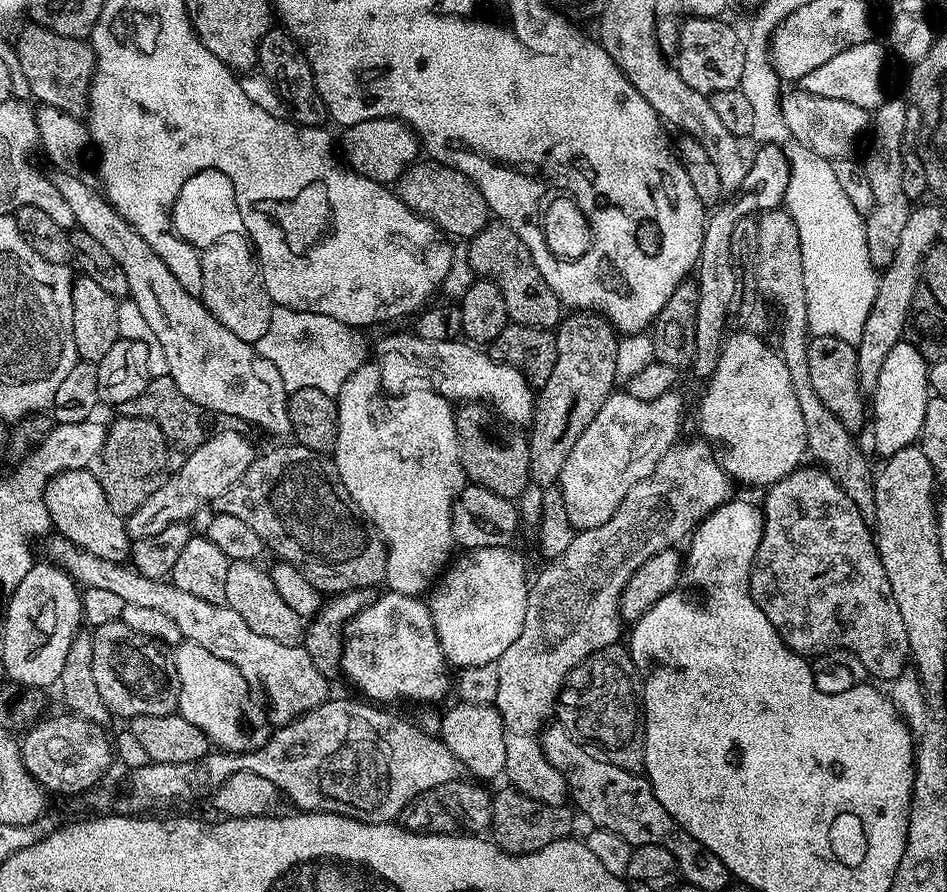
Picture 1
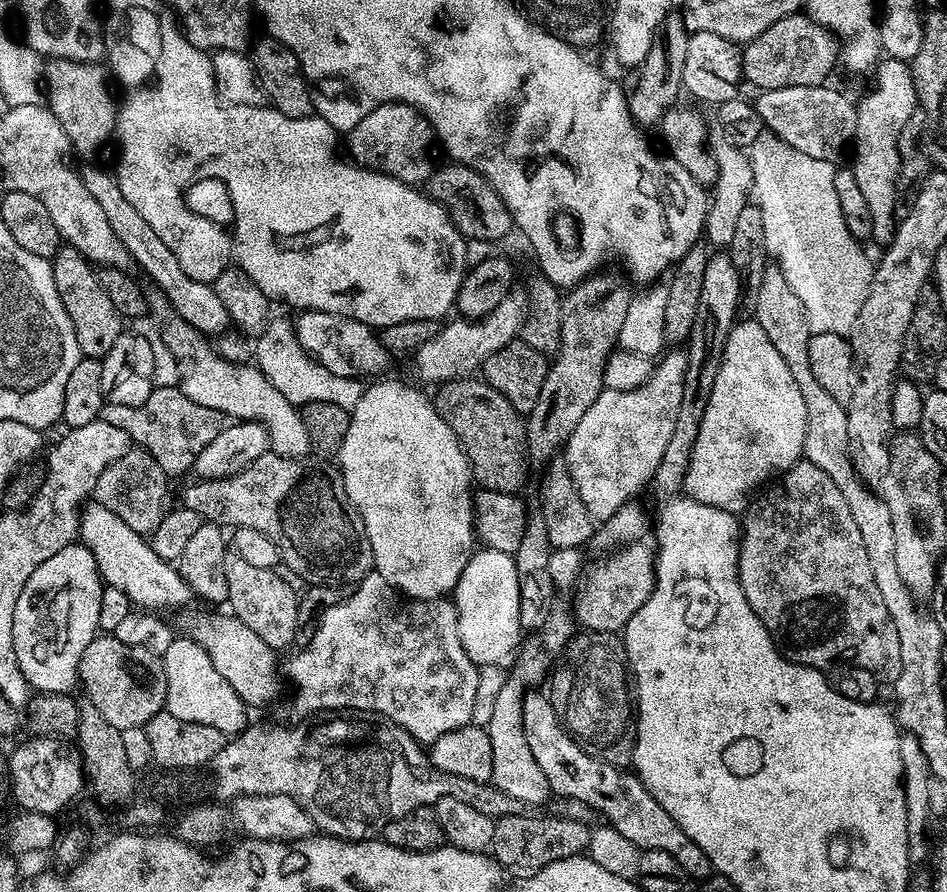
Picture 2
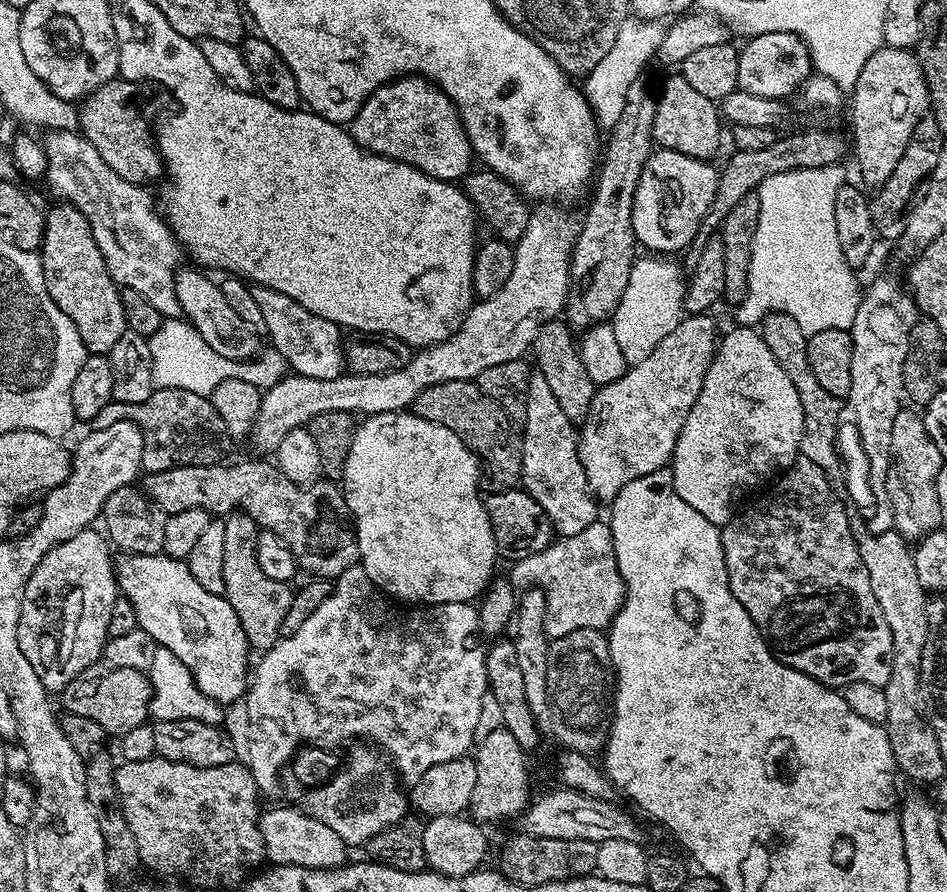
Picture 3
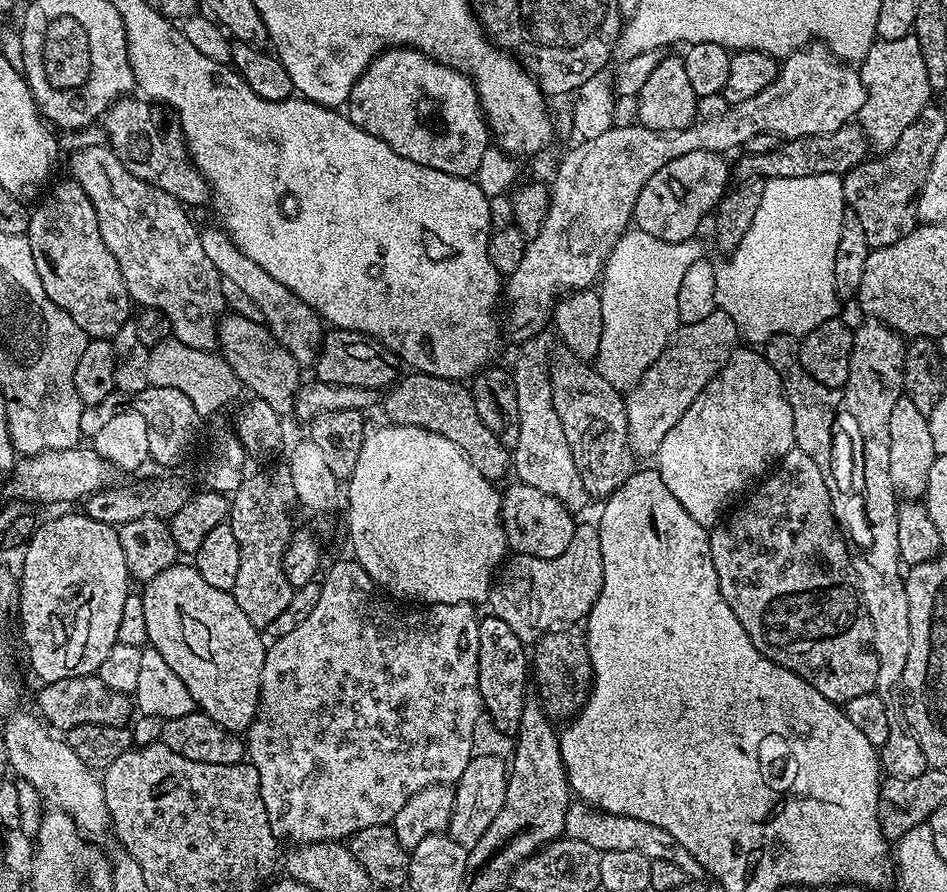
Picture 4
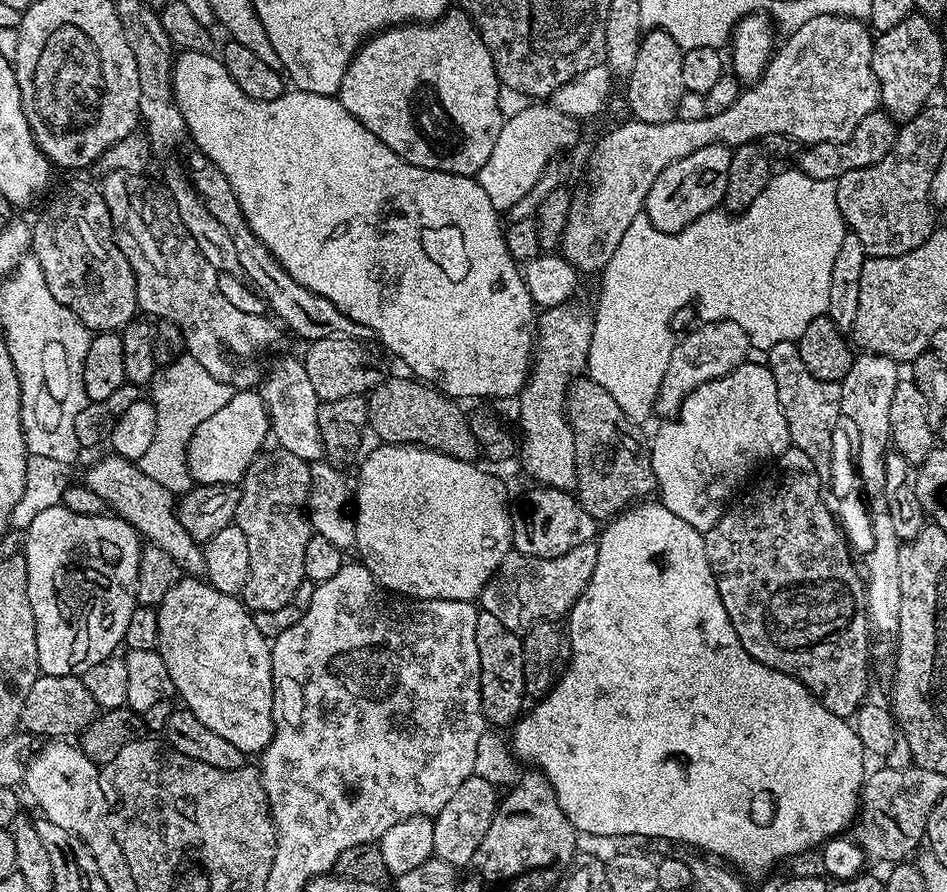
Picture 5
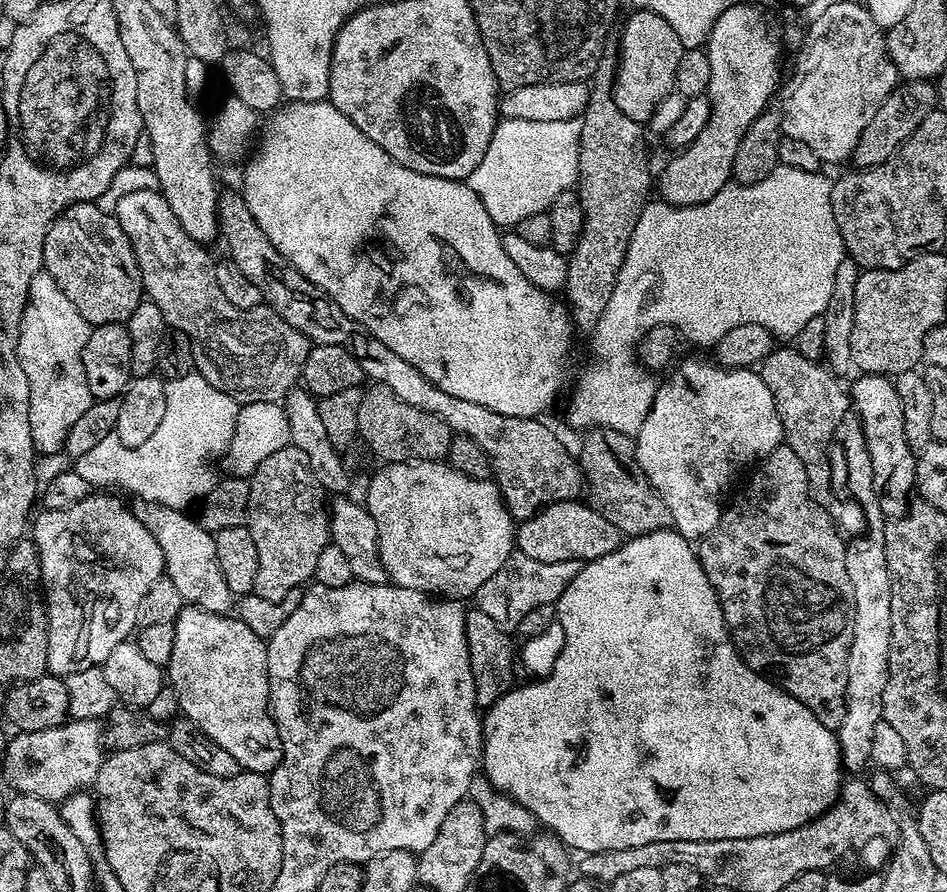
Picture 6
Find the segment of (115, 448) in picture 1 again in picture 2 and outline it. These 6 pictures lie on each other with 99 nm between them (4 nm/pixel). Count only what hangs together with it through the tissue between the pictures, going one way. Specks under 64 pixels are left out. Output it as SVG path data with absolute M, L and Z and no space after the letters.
M139 446L129 447L128 453L118 462L114 462L98 478L94 493L95 503L106 506L106 510L114 510L130 530L139 536L147 537L162 522L166 505L164 499L168 496L164 471L156 464L156 459Z

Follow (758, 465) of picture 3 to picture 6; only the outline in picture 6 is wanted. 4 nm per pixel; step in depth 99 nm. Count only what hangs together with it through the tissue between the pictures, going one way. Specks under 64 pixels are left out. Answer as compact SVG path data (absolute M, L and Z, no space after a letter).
M684 360L676 369L673 367L667 373L668 381L661 383L656 390L656 397L650 406L650 410L646 414L646 422L642 422L642 430L638 430L634 437L636 441L636 457L638 458L638 466L642 466L642 470L646 474L646 478L650 482L650 486L654 486L654 490L658 490L658 494L666 502L666 510L670 510L672 522L675 531L686 537L689 542L699 542L710 534L710 530L714 530L720 521L720 513L722 511L722 503L720 504L719 496L723 494L724 487L732 480L732 475L739 468L755 465L764 457L771 454L775 448L781 447L784 431L782 430L782 422L778 418L778 410L774 406L774 394L770 394L770 386L766 386L766 382L760 377L759 371L752 368L726 368L719 363L711 362L707 364L704 360Z

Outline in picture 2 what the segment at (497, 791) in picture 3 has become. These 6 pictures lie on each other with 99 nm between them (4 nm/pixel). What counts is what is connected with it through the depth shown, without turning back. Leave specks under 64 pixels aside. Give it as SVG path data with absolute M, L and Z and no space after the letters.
M560 610L553 611L543 628L535 634L529 635L519 645L515 653L516 665L505 675L504 685L494 702L494 714L486 725L490 738L490 754L492 755L492 783L502 794L510 794L522 806L528 804L544 804L548 796L553 795L553 790L546 782L546 774L534 762L534 754L530 754L530 746L526 746L526 734L522 730L522 702L525 692L529 691L540 679L549 675L554 661L568 645L574 635L574 620Z

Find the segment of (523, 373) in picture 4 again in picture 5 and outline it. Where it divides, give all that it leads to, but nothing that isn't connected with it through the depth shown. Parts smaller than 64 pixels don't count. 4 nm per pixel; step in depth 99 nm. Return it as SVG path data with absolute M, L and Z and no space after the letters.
M576 303L543 309L535 317L530 371L518 393L520 428L524 431L524 441L518 444L518 461L525 474L536 479L533 481L537 485L563 492L572 492L577 478L574 434L564 414L564 399L568 396L569 384L587 369L594 319L589 309L587 312Z

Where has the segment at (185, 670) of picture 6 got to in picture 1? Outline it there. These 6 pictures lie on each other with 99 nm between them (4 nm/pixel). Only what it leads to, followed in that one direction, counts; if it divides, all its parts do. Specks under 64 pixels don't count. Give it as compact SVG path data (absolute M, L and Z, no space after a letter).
M79 468L78 470L64 470L57 476L53 476L44 491L44 501L52 519L52 528L74 546L78 546L90 554L98 554L98 558L119 562L129 559L130 537L125 517L119 516L114 510L110 510L110 506L106 502L106 494L102 494L102 486L98 482L95 471L88 468Z

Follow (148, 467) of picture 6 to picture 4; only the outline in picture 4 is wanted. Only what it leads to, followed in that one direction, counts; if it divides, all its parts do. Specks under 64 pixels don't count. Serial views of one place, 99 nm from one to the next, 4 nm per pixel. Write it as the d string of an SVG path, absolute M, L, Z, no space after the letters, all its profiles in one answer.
M172 338L151 349L148 354L148 383L153 388L173 388L186 394L201 417L208 418L227 400L235 398L242 392L238 374L230 370L222 355L209 350L203 352L194 346L186 346L181 340Z

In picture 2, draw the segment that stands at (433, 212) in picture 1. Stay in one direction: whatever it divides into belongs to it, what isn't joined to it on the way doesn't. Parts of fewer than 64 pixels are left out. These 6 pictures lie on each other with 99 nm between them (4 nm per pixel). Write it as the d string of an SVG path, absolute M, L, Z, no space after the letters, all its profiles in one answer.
M448 162L445 165L445 168L437 167L433 171L432 177L426 182L426 191L431 200L436 200L448 211L448 217L465 240L482 238L499 242L508 231L513 231L510 210L487 178L465 164Z

